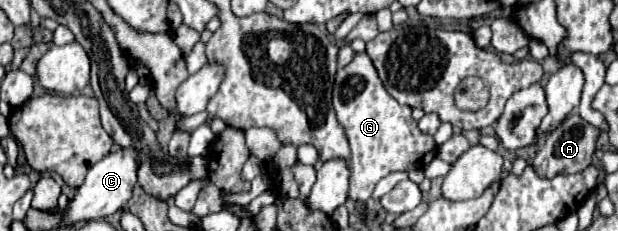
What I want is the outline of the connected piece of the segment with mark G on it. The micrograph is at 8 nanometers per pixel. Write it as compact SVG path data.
M356 53L354 59L338 69L334 79L332 103L338 123L344 127L346 139L352 149L350 159L350 197L354 201L366 201L372 195L374 185L394 171L424 169L436 155L436 141L420 133L412 119L412 109L400 105L390 97L378 79L378 73L366 53Z

